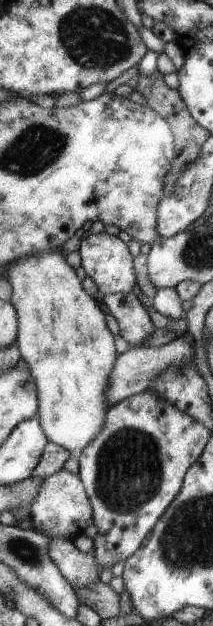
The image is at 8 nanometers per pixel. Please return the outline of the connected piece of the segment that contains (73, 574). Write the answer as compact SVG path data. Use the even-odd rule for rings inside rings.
M54 536L48 539L48 553L52 561L74 588L83 588L99 580L100 569L97 567L94 552L81 552L68 536Z

